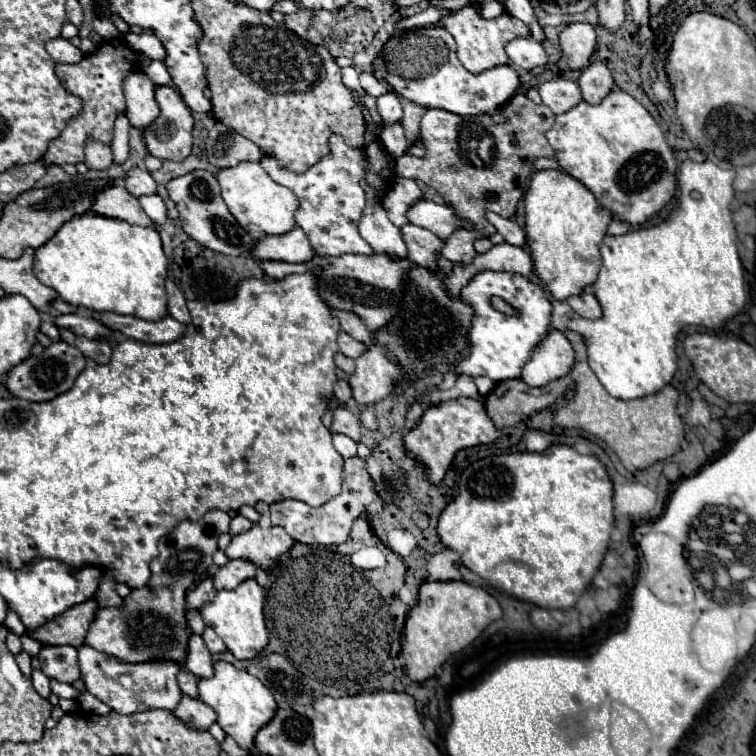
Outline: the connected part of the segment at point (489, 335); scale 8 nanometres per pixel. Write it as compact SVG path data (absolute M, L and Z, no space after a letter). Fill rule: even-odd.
M485 271L475 275L469 285L461 291L461 297L477 309L477 317L473 319L473 329L469 331L471 341L471 353L465 357L465 361L459 361L455 365L455 371L479 377L485 375L493 381L505 381L505 379L517 379L521 375L521 365L531 357L533 349L545 339L551 319L551 301L545 297L545 291L541 285L515 275L515 273L493 273ZM497 293L505 293L505 303L519 311L519 315L505 315L491 307L491 297Z

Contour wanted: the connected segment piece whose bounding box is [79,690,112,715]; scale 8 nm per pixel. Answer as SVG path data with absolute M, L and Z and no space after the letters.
M83 690L79 697L79 702L81 708L86 713L107 715L112 709L105 705L103 702L99 701L97 698L93 697L88 691Z

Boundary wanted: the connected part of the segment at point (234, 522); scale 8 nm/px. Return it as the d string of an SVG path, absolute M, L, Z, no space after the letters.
M235 515L233 519L231 519L231 535L239 535L239 533L245 533L245 531L249 531L253 527L253 523L249 521L249 519L245 519L245 517L241 517L241 515Z

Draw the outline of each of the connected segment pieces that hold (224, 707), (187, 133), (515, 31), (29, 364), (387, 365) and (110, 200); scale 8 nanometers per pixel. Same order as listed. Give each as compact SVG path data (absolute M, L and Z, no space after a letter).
M225 661L215 663L215 675L213 677L199 681L199 697L209 707L215 709L217 723L243 749L253 749L255 733L261 727L265 727L273 719L273 715L277 713L277 701L275 701L273 693L269 691L269 687L265 687L257 677L249 675L247 671L237 669Z
M157 87L155 89L155 99L161 107L161 115L157 121L145 129L143 139L147 145L147 151L159 159L169 159L169 161L183 161L189 157L193 149L193 115L191 109L185 105L181 93L175 87Z
M463 7L459 11L453 11L445 17L441 17L437 25L441 25L443 29L447 29L453 35L453 39L457 43L457 59L473 75L479 75L485 69L491 69L497 65L509 65L511 61L505 53L505 45L511 39L529 37L529 27L523 21L519 21L511 15L501 15L495 19L483 19L477 7Z
M55 341L49 345L37 359L29 357L21 365L13 367L5 379L5 387L13 397L25 401L49 401L73 387L75 377L85 367L85 357L75 345L67 345L63 341Z
M373 343L365 355L355 359L355 373L349 375L353 399L371 407L391 393L393 381L401 375L405 375L405 371L385 357L381 345Z
M121 183L113 185L113 189L105 189L105 193L101 193L101 197L97 197L93 203L93 211L97 215L121 219L131 225L153 227L153 221L145 215L139 201Z

